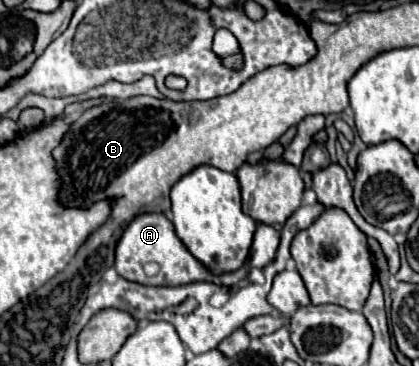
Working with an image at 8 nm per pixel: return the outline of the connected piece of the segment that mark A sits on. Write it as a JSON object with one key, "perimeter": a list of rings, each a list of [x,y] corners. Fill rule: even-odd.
{"perimeter":[[[157,212],[139,214],[125,228],[125,232],[123,232],[123,236],[121,236],[119,244],[117,244],[115,270],[125,280],[147,284],[147,286],[179,286],[179,284],[191,284],[191,282],[197,282],[197,280],[205,280],[205,282],[215,282],[215,284],[227,284],[227,286],[233,288],[233,286],[237,286],[239,280],[243,280],[243,266],[239,270],[227,272],[227,274],[213,274],[211,270],[207,270],[187,250],[187,246],[179,240],[179,236],[175,234],[173,224],[165,218],[165,214],[157,214]],[[147,262],[157,262],[159,264],[157,276],[147,276],[145,274],[143,266]]]}

